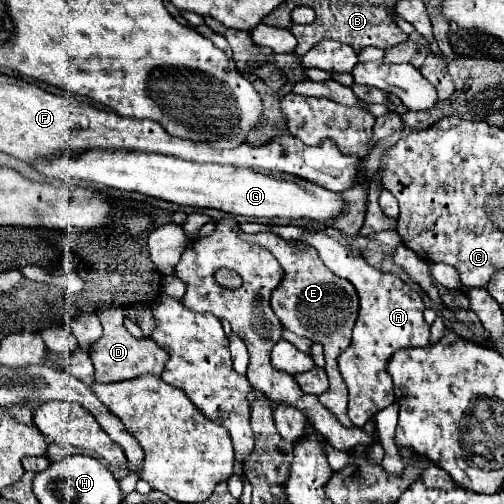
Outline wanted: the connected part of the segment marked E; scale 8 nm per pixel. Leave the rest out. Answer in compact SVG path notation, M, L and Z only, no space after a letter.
M271 231L247 235L247 237L249 237L249 241L257 241L261 245L265 245L265 249L269 249L277 257L277 261L281 263L281 267L285 271L283 281L271 295L273 311L277 313L283 327L297 335L311 339L313 343L321 343L325 349L325 361L327 361L325 371L329 377L329 389L327 389L327 393L319 395L319 401L343 425L353 425L351 419L347 417L347 385L339 373L337 357L349 347L351 329L357 319L359 297L357 297L355 287L347 279L341 279L333 271L329 271L325 267L325 263L319 259L319 253L301 241L285 241Z

